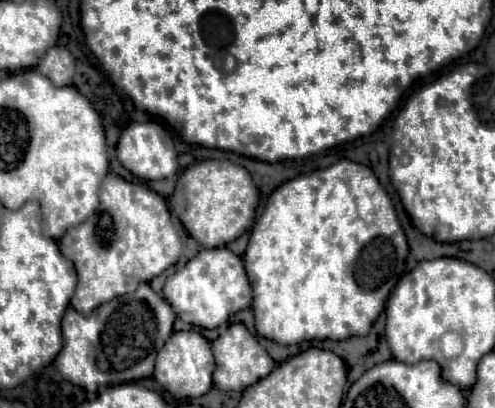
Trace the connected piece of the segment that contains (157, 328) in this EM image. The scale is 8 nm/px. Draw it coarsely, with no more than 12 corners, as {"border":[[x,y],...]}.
{"border":[[149,283],[69,307],[55,367],[87,391],[149,377],[173,307]]}

